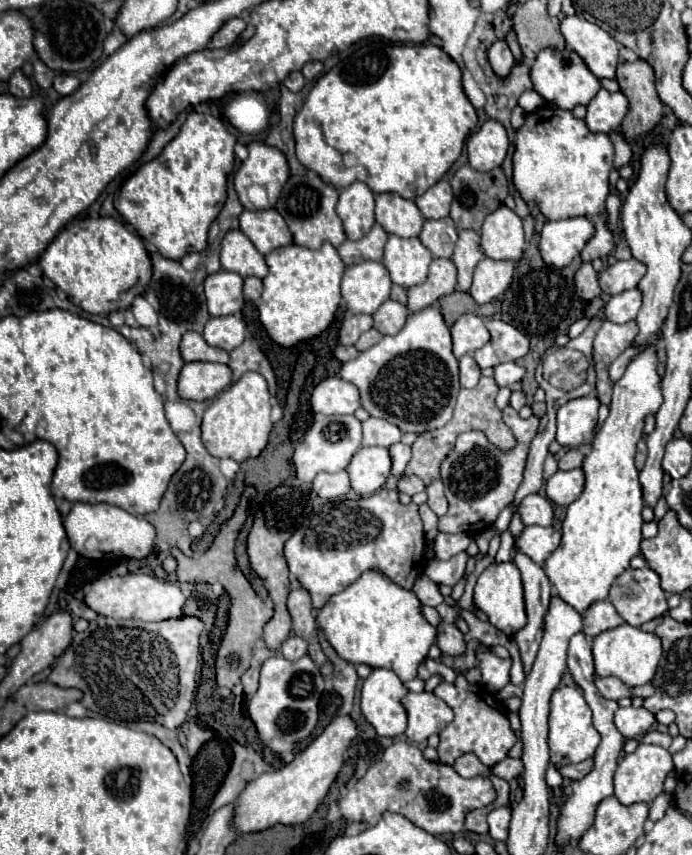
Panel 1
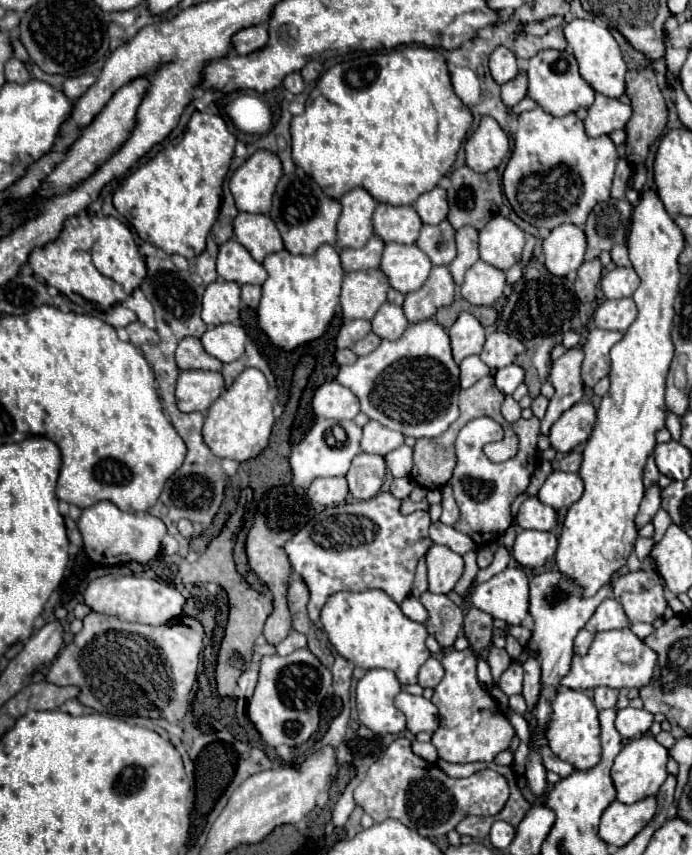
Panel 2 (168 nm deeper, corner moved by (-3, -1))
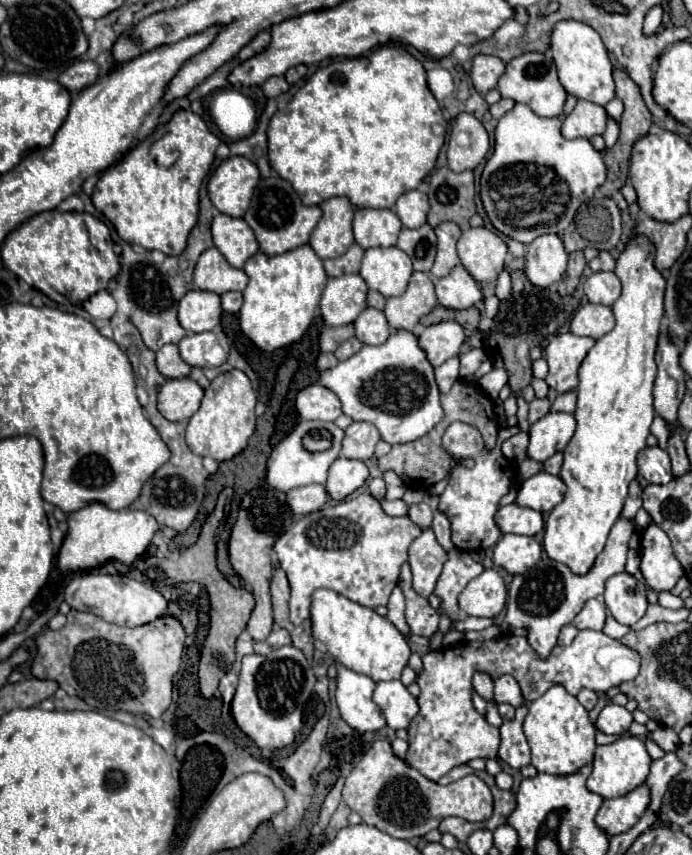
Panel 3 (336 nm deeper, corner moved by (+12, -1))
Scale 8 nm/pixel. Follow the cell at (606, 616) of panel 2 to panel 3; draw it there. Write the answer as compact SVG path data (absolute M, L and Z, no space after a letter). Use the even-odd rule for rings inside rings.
M592 598L592 600L588 600L584 604L584 608L572 620L572 626L576 626L578 630L584 630L584 628L602 630L604 628L604 620L606 620L606 606L604 606L604 602Z

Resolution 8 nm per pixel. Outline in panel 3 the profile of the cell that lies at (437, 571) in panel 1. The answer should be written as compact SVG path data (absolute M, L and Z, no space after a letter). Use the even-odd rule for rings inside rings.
M432 528L424 530L410 546L408 550L408 562L412 566L412 588L428 598L436 586L436 580L442 572L442 566L446 562L446 552L444 548L436 542Z

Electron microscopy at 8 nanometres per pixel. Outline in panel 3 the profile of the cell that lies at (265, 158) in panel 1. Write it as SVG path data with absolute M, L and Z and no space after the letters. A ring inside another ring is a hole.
M230 156L208 180L208 196L212 206L222 214L242 218L258 178L258 168L248 158Z

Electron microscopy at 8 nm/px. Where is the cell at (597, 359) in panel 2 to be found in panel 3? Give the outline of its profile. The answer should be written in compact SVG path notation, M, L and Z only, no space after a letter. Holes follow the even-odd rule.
M556 334L548 340L544 354L548 362L546 384L556 392L570 392L578 386L578 368L586 358L588 350L594 346L594 338Z

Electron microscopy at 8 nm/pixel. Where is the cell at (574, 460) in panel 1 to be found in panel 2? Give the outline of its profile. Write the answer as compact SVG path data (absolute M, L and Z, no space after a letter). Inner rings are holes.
M571 452L559 462L559 470L563 470L563 472L579 472L579 468L581 468L581 454L579 452Z

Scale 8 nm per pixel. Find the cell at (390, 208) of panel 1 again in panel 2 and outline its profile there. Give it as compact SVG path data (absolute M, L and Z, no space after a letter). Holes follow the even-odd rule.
M379 202L373 214L375 234L383 242L415 244L423 222L413 206L391 206Z

